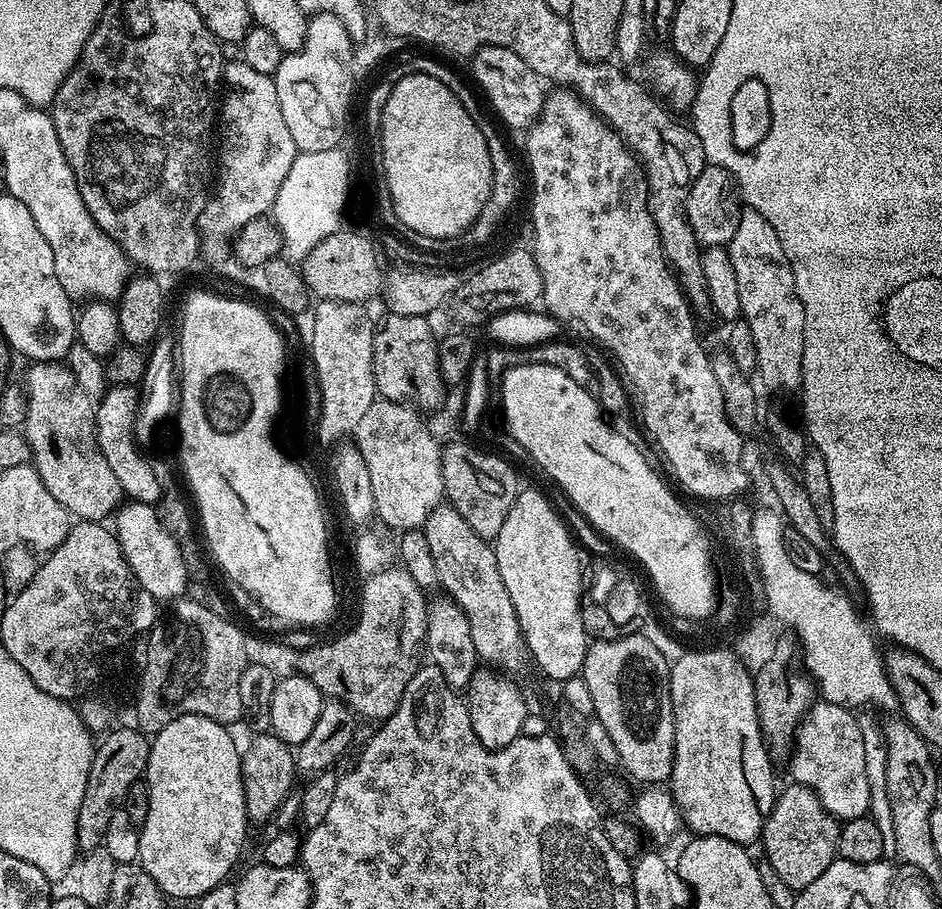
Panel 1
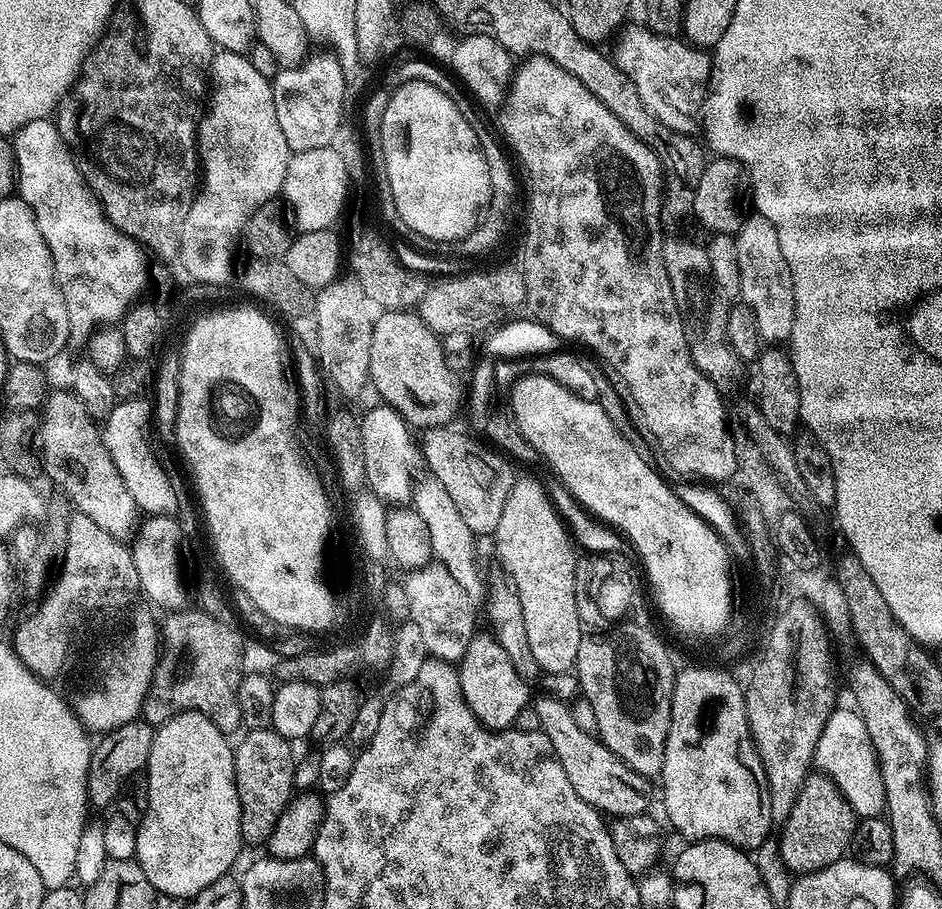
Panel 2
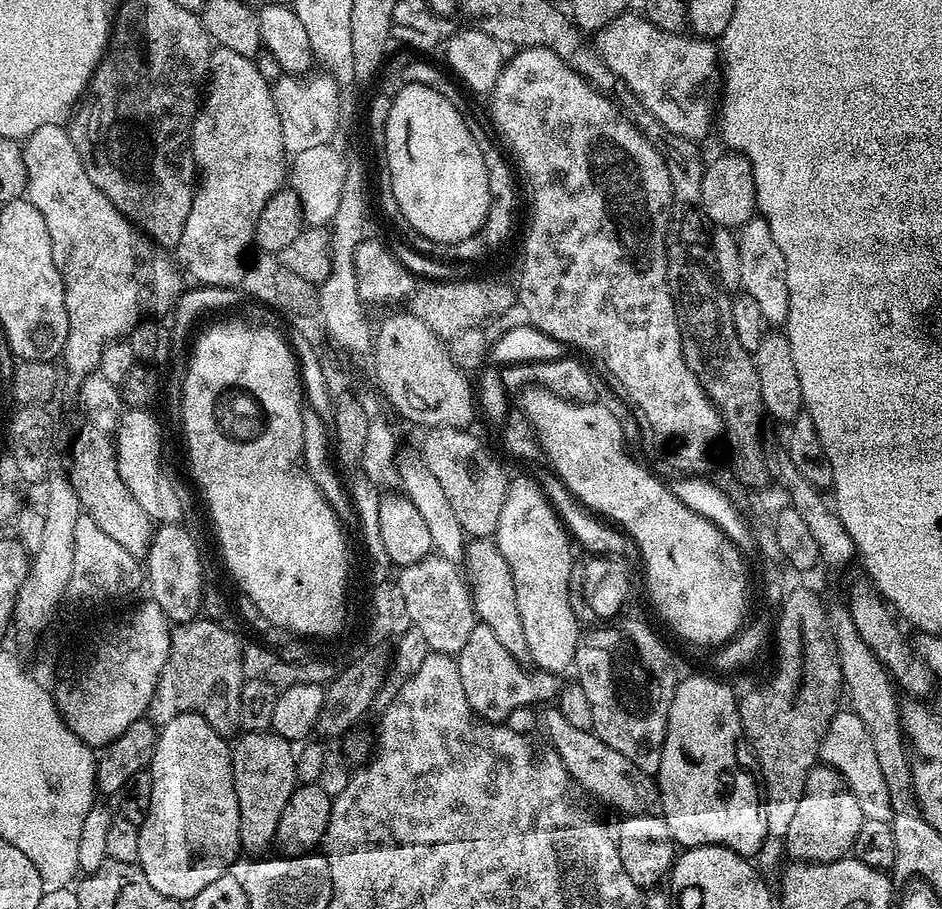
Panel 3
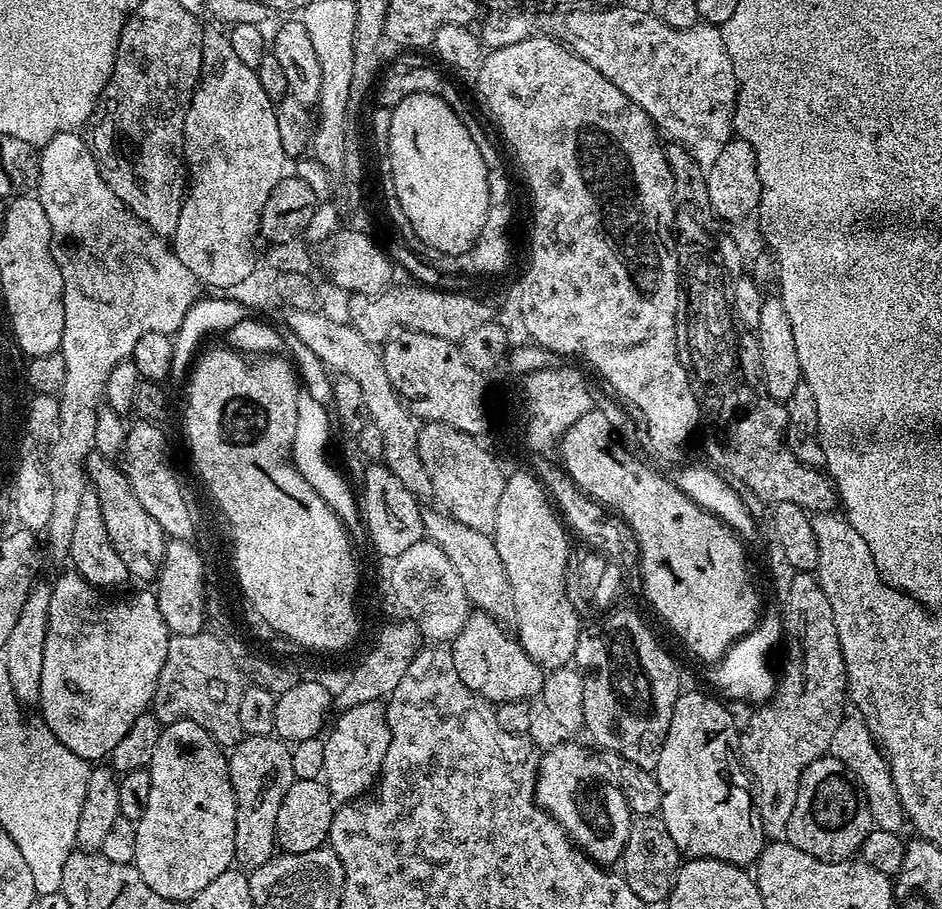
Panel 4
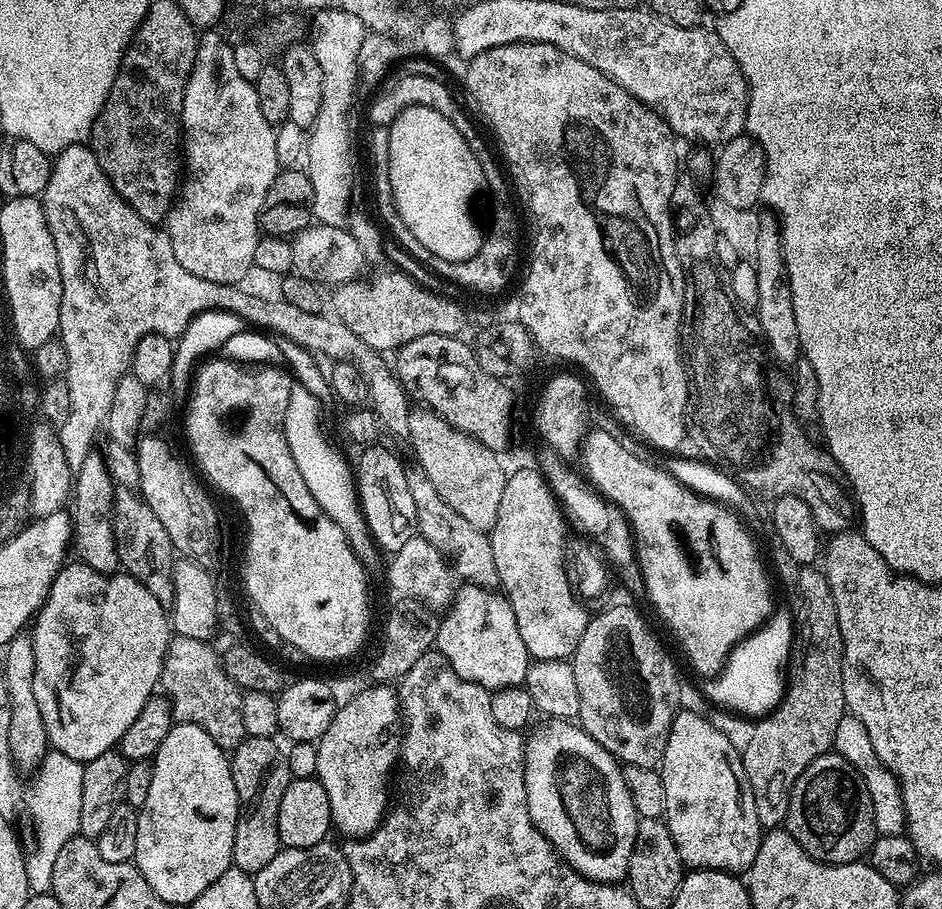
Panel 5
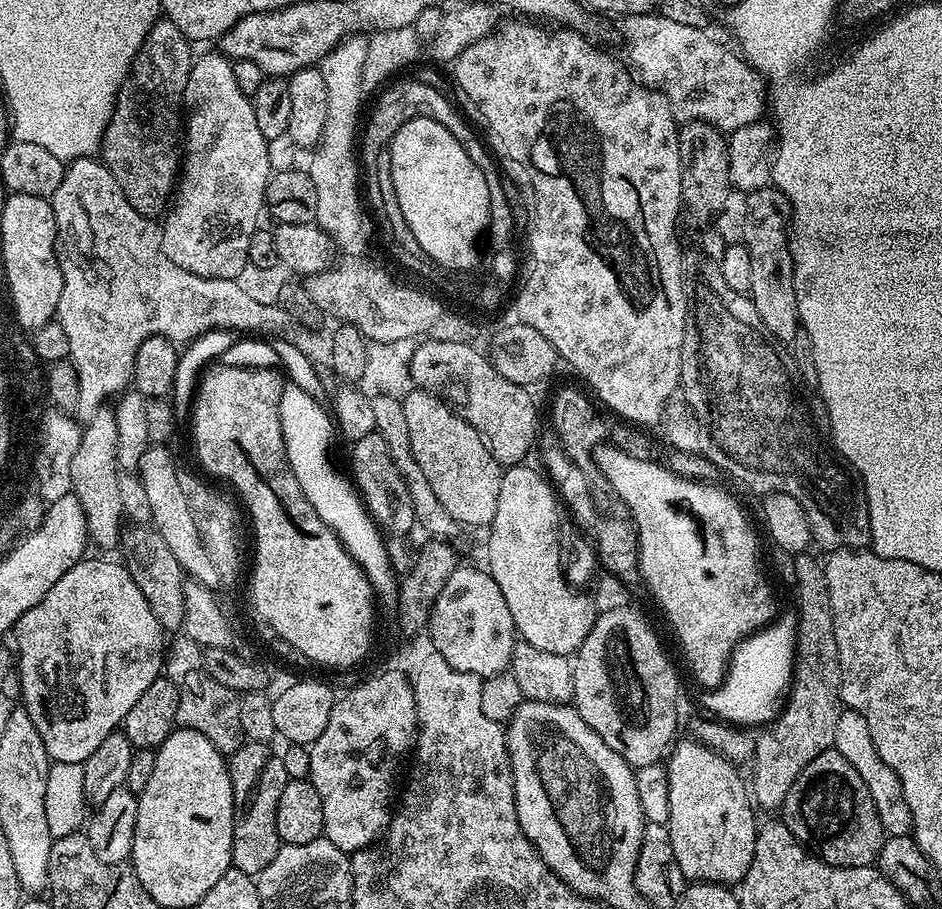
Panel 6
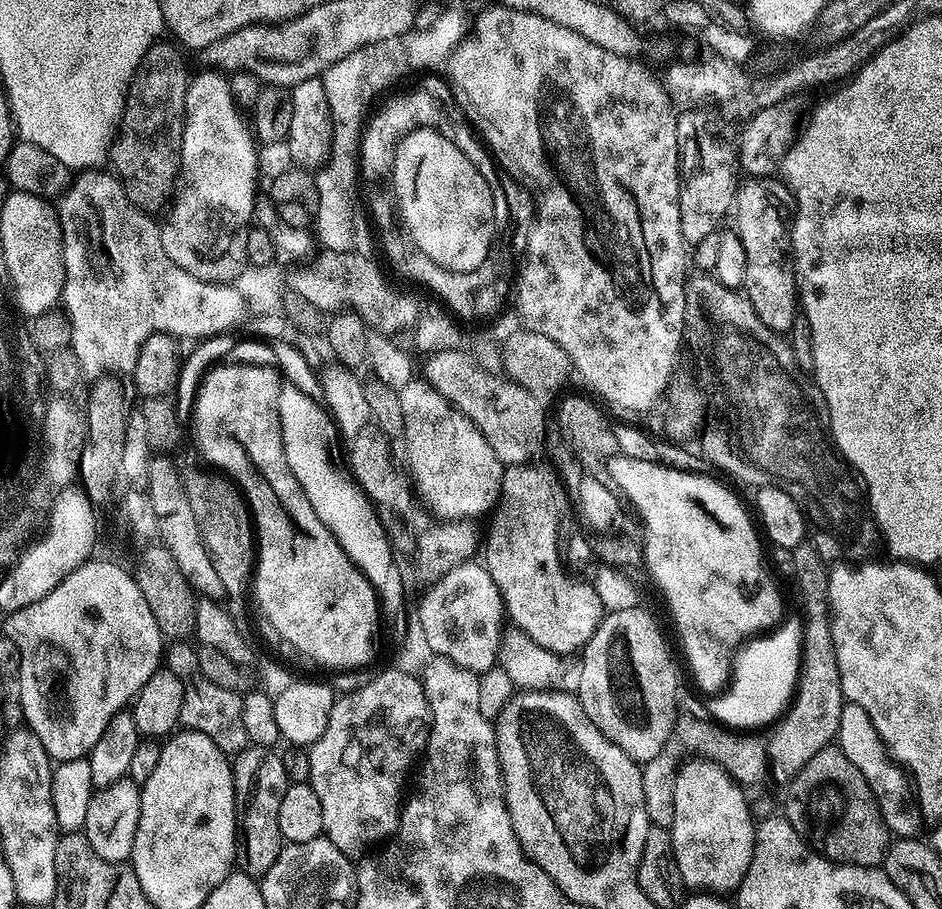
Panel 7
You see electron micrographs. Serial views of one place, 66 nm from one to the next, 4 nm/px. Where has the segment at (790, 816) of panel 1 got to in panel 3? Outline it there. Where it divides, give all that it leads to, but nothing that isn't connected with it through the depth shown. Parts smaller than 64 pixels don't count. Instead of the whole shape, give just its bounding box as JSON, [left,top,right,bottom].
[784,766,865,864]

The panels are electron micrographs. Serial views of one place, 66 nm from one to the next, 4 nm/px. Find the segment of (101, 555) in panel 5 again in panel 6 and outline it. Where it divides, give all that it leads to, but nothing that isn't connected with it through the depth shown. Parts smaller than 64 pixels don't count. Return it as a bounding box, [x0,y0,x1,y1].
[70,406,125,554]

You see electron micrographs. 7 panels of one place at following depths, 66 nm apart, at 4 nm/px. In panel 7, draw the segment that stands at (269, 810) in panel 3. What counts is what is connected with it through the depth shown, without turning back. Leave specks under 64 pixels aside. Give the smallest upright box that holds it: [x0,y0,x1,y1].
[232,746,290,878]

